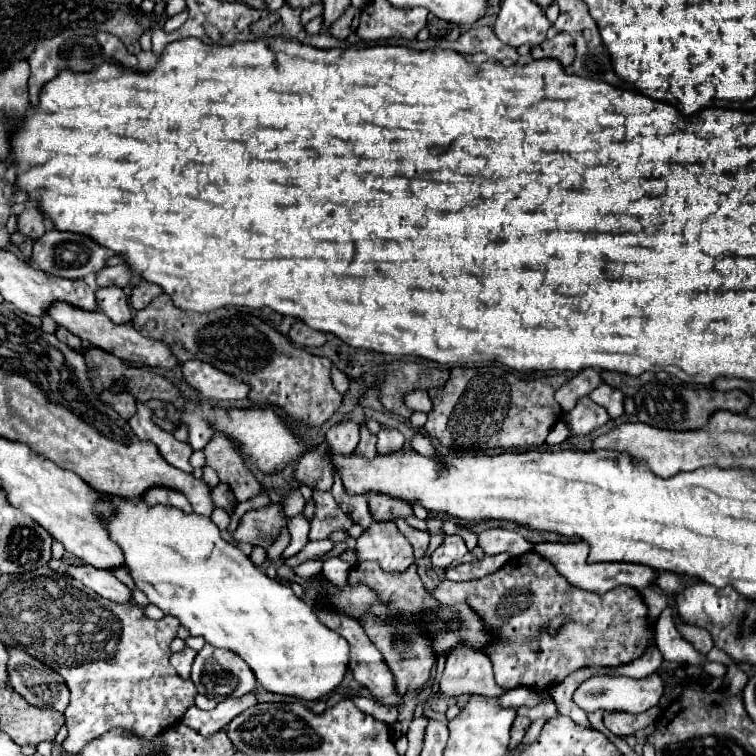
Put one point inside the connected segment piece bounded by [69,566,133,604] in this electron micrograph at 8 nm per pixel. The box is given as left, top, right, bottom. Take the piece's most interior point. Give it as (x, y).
(103, 582)

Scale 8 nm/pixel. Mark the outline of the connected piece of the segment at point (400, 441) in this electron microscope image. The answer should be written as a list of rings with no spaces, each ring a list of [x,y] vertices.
[[[381,426],[381,430],[377,432],[377,452],[385,452],[389,454],[391,450],[401,450],[405,444],[405,436],[397,430],[397,428],[389,428],[389,426]]]

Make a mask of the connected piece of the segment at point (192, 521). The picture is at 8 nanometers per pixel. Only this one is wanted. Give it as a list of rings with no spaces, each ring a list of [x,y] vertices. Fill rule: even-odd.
[[[107,496],[107,502],[119,506],[119,518],[111,522],[111,538],[119,542],[137,588],[147,594],[151,604],[179,618],[179,622],[189,628],[191,636],[203,636],[209,644],[241,656],[253,670],[257,682],[273,694],[299,700],[321,700],[343,682],[351,660],[349,644],[323,626],[315,610],[297,598],[289,586],[263,574],[237,546],[225,542],[211,518],[185,514],[161,504],[149,508],[143,500],[135,504],[131,500]]]

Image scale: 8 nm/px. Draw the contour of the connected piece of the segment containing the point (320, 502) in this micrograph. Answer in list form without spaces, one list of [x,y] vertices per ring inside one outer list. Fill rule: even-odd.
[[[313,490],[313,502],[315,502],[315,514],[311,518],[311,532],[309,540],[323,540],[329,538],[329,534],[337,528],[351,528],[353,520],[337,506],[331,492],[319,492]]]

